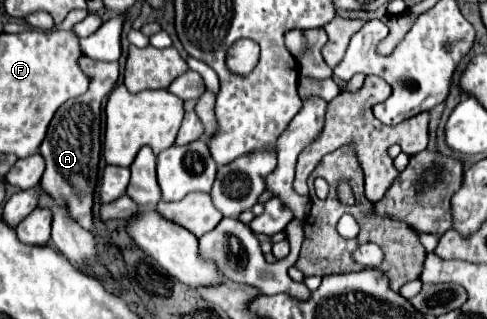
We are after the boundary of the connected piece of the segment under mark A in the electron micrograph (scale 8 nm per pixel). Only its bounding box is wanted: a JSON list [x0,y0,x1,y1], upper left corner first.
[40,55,118,229]

